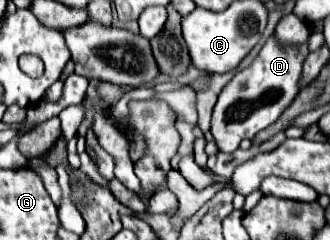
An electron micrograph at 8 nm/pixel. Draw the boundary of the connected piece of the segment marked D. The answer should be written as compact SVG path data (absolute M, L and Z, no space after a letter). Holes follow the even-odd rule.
M269 36L265 46L261 48L259 56L253 60L251 66L237 72L227 86L221 90L219 100L213 110L211 120L211 134L219 146L221 152L235 152L239 148L239 142L245 138L253 138L257 132L271 126L295 100L301 88L301 74L303 74L303 62L309 54L307 42L305 44L285 44L281 46L275 36ZM251 104L259 104L251 110Z

